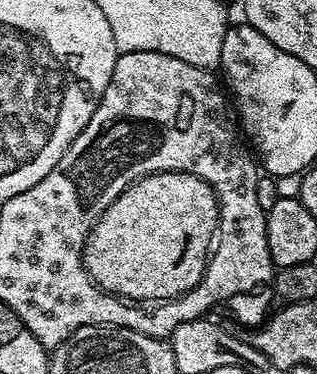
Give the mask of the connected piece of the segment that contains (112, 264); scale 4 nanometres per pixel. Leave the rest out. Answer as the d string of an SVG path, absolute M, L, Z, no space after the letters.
M155 173L149 177L144 177L140 181L135 181L125 193L120 195L118 199L114 199L114 203L110 203L110 207L98 219L98 223L93 227L86 239L84 244L84 266L92 277L94 284L98 288L103 289L105 293L111 293L132 303L173 301L175 297L188 293L203 280L204 268L208 265L210 250L214 245L214 234L217 232L219 219L220 209L216 206L216 193L203 179L189 173Z

